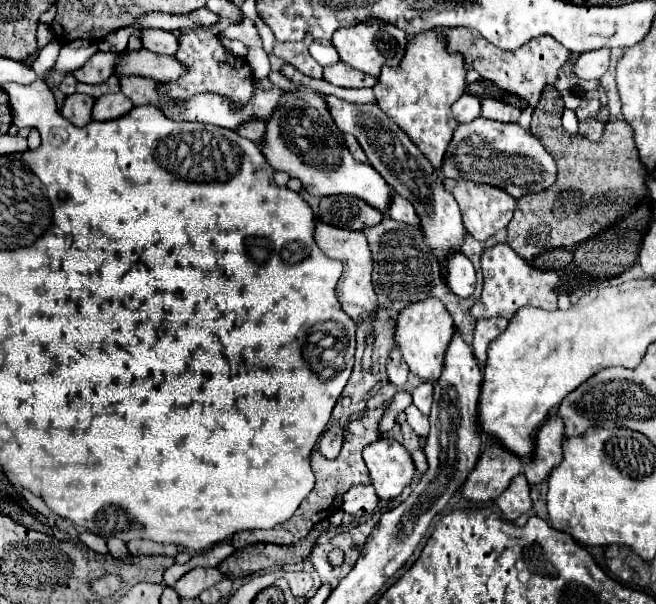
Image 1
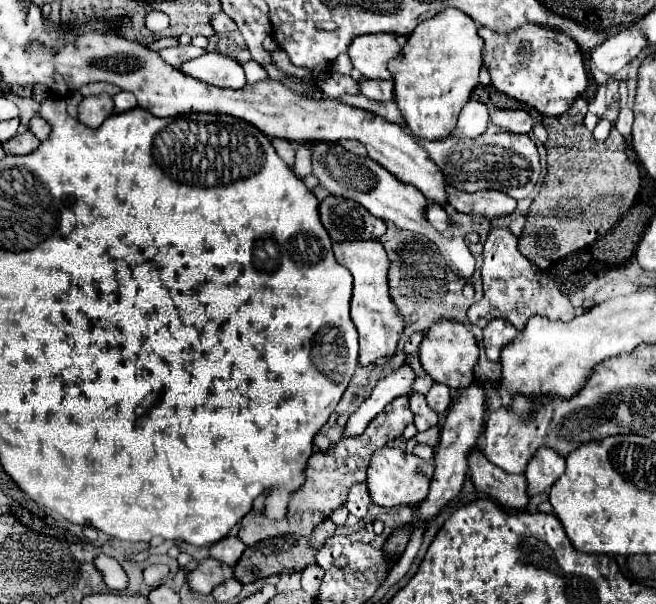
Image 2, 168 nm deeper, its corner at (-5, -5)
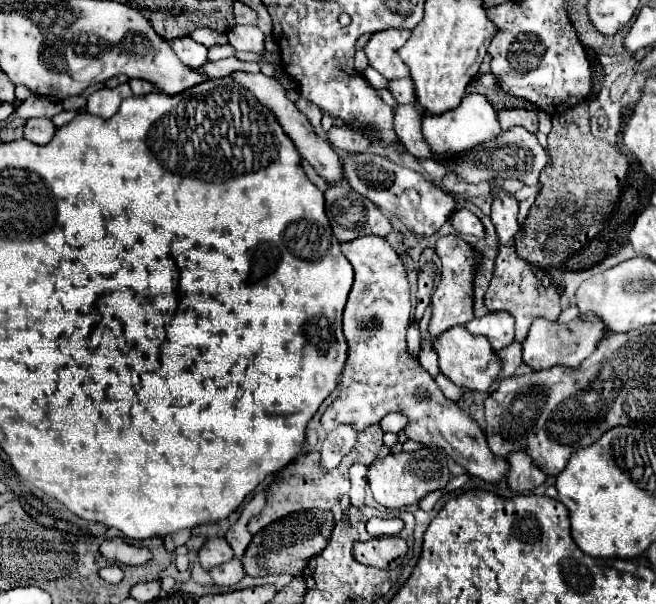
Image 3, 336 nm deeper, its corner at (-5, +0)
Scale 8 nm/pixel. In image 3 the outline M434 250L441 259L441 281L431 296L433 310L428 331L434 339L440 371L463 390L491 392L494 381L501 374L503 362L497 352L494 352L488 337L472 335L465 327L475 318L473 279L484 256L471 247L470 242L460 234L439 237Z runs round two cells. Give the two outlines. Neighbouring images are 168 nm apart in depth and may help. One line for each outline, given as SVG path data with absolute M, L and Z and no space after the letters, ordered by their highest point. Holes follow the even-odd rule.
M460 234L439 237L435 242L434 250L441 259L442 266L441 281L431 296L433 310L431 321L428 324L428 331L435 340L449 329L465 326L474 320L473 279L476 277L484 256L471 247L470 242L467 242Z
M456 326L434 340L441 373L463 390L491 392L494 381L501 374L503 362L494 352L488 337L472 335L465 326Z

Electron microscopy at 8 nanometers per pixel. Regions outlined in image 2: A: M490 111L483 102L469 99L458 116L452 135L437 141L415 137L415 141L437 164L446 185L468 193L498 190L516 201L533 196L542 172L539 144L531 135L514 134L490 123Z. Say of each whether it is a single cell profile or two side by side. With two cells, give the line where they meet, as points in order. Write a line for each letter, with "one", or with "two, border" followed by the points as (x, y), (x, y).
A: two, border (490, 123), (479, 136), (474, 138), (452, 135)

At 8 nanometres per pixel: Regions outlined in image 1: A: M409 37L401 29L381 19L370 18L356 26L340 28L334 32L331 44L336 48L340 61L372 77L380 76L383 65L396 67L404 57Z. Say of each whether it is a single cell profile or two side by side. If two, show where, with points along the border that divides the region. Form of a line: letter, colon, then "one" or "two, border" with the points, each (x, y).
A: one

